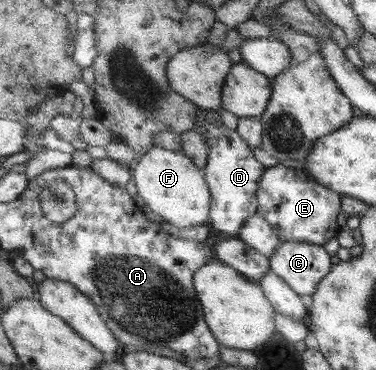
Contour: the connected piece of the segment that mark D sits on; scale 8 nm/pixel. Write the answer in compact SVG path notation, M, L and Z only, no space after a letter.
M199 108L195 128L200 129L208 139L209 163L204 171L212 195L211 226L225 233L229 238L238 238L238 232L242 230L242 226L246 224L248 218L258 212L257 194L267 168L254 158L249 142L242 138L237 129L231 130L222 122L212 124L208 117L210 117L210 111Z

